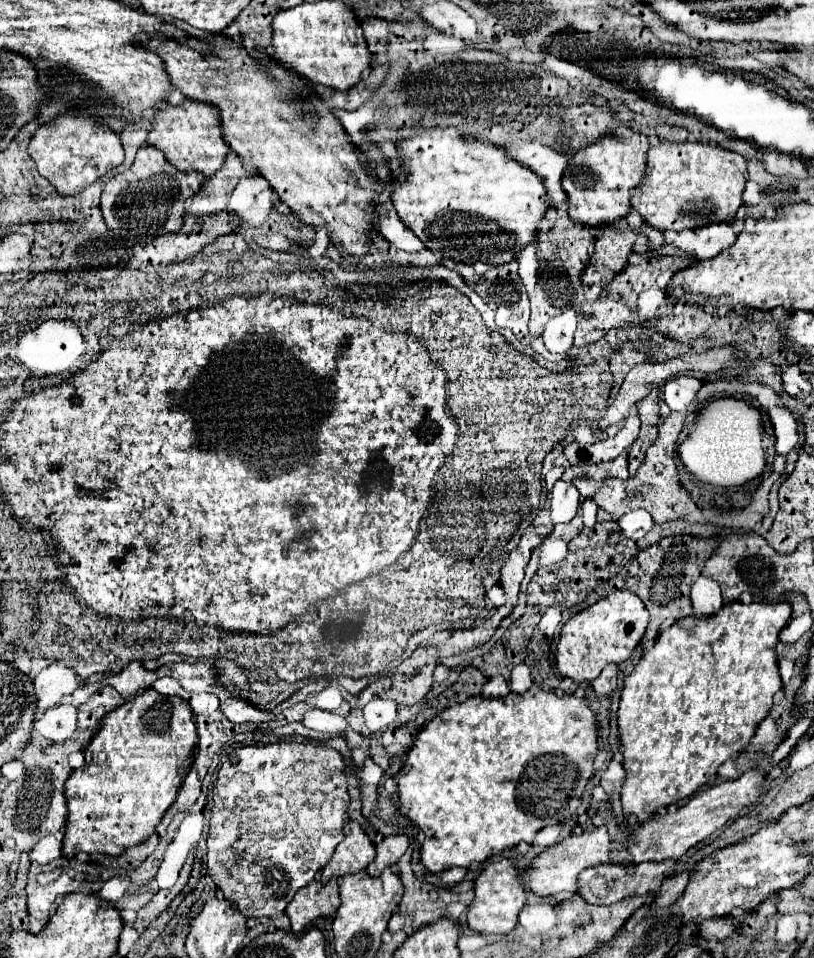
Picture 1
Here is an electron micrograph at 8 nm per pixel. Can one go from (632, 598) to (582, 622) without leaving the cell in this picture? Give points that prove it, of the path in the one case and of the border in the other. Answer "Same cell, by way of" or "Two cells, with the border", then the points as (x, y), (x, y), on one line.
Same cell, by way of (618, 600), (605, 624)

